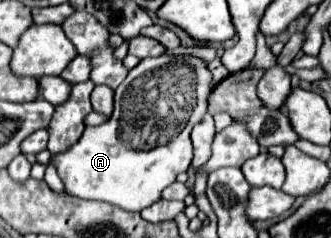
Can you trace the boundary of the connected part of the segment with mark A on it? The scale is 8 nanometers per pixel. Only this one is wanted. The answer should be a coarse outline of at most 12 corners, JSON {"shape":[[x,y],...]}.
{"shape":[[143,58],[51,156],[69,194],[141,212],[193,160],[211,72]]}

